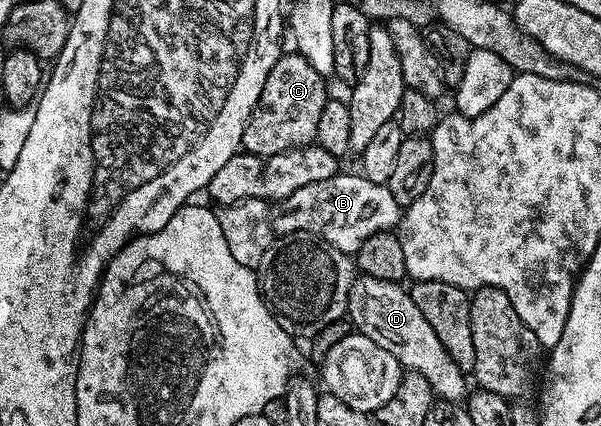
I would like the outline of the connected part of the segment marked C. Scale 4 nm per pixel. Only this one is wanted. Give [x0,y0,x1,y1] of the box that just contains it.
[241,50,327,157]

